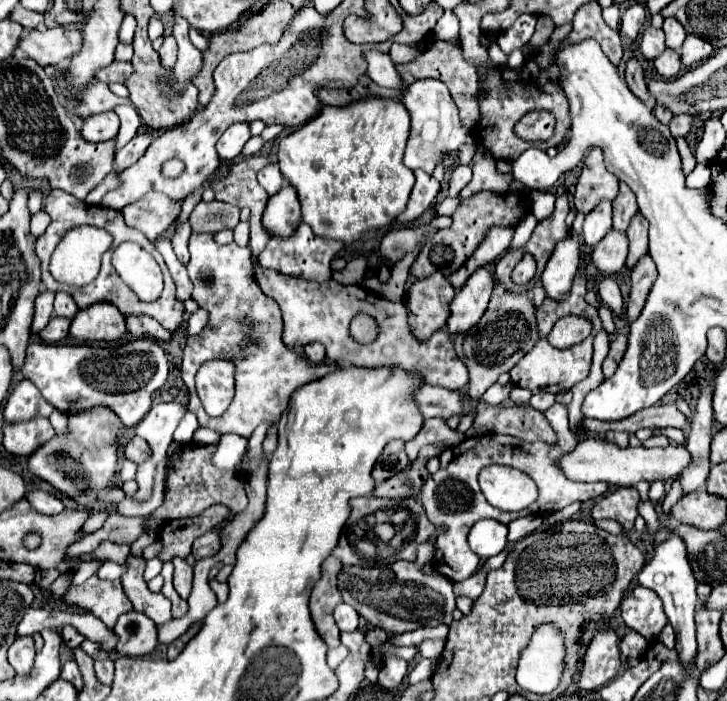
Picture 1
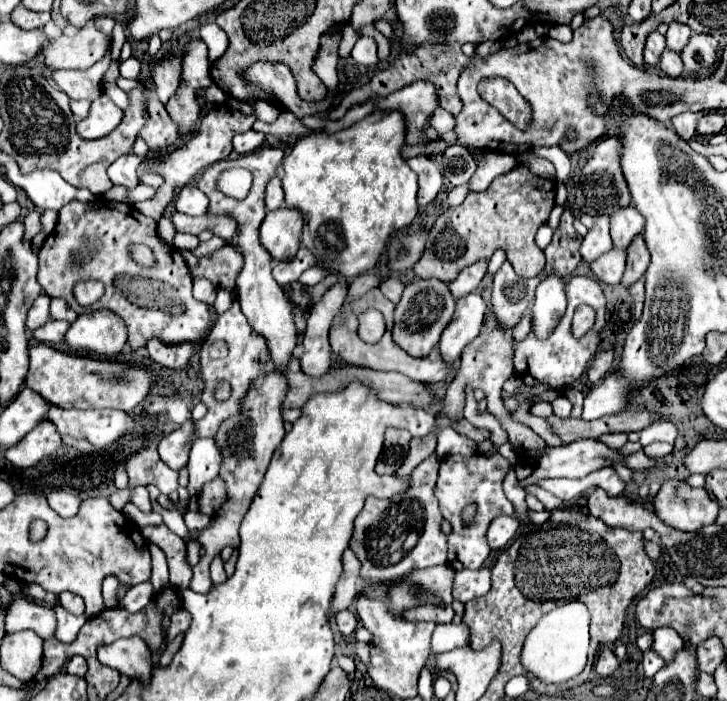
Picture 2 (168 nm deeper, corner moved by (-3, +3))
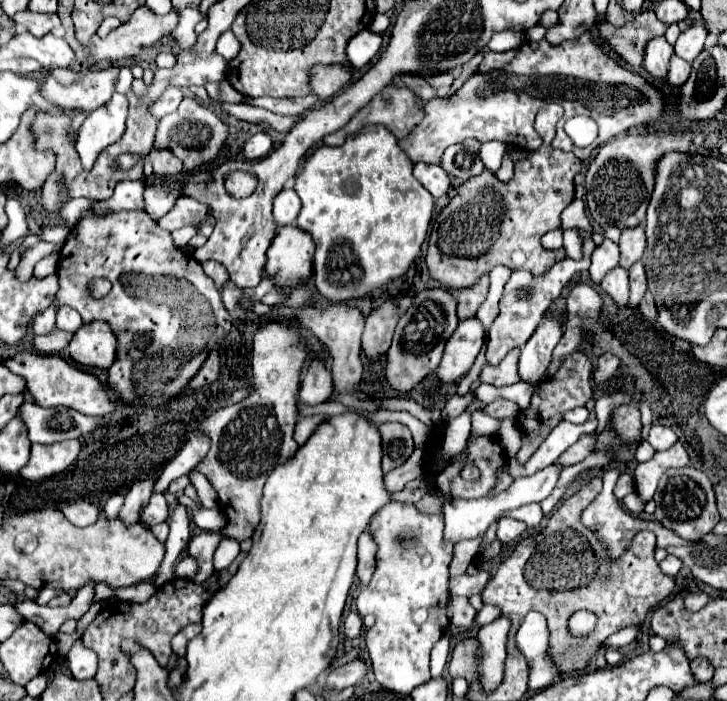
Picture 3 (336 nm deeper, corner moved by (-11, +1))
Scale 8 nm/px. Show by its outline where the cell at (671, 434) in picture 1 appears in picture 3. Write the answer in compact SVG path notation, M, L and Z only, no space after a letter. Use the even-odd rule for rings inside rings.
M651 426L651 432L649 432L649 438L647 442L655 448L655 450L667 450L671 448L675 442L677 442L677 436L671 428L667 426Z

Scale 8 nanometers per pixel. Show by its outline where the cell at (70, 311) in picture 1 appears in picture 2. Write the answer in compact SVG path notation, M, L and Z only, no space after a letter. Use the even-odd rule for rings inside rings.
M51 298L51 318L55 320L67 320L67 322L73 322L77 318L77 314L67 306L65 300L59 300L59 298Z

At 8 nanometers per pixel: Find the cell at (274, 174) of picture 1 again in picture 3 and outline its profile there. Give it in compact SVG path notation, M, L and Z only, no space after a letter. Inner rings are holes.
M283 188L275 196L275 202L273 202L273 218L275 218L277 230L281 226L293 224L295 218L297 218L297 214L299 214L299 210L301 210L301 200L295 194L295 190L293 188Z

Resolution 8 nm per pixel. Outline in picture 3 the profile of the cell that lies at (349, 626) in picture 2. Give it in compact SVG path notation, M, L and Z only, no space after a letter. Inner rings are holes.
M349 612L347 618L343 620L343 634L347 638L357 638L361 634L361 628L363 628L361 616L357 612Z

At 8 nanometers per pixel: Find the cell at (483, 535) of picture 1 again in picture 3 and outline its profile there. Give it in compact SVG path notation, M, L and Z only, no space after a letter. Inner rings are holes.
M501 518L497 522L497 538L501 544L509 544L511 540L515 540L517 536L521 536L525 532L525 522L515 520L515 518Z

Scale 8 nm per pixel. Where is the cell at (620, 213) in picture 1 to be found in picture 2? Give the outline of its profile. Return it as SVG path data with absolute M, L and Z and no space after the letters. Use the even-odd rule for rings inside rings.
M629 204L627 208L617 208L611 214L611 238L613 244L617 248L627 248L629 242L643 232L645 220L641 216L641 212L637 212L637 208L633 204Z

